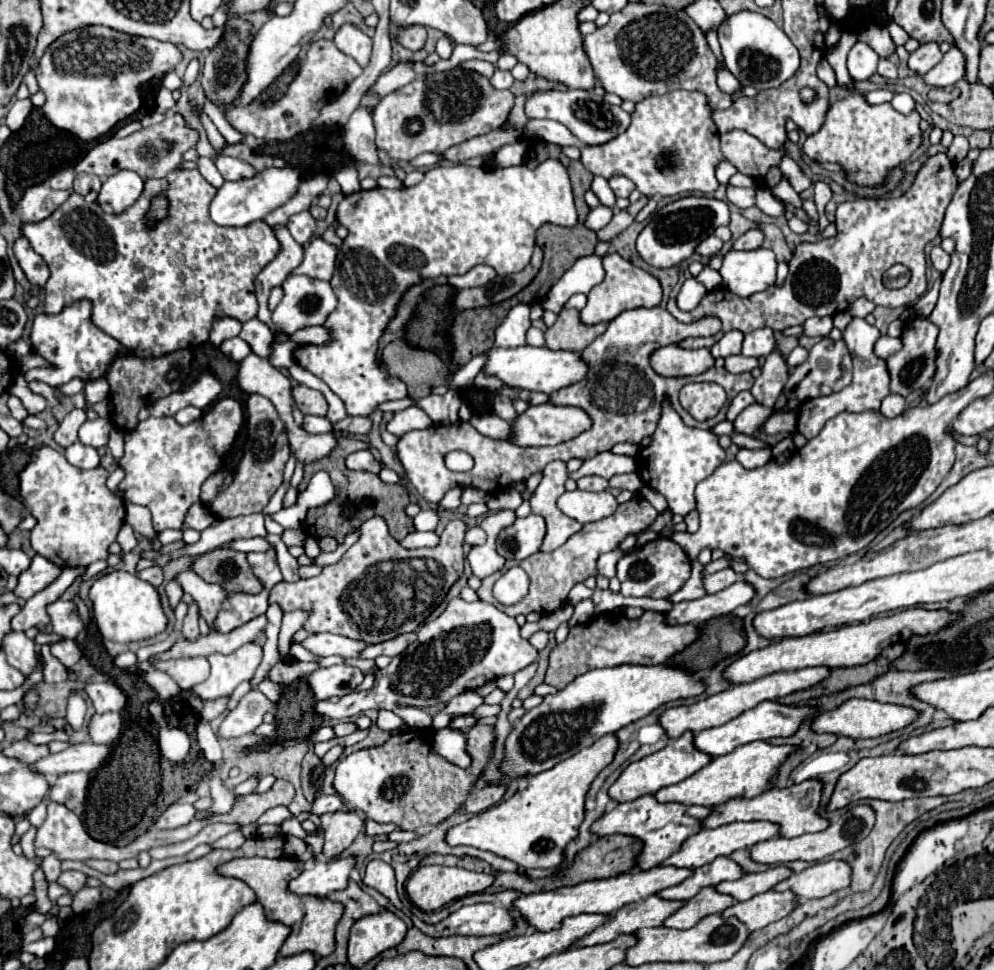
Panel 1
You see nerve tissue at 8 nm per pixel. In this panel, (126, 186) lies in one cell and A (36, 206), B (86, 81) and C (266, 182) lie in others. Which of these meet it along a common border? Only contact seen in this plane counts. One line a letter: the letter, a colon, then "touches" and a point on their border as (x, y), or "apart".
A: apart
B: apart
C: apart

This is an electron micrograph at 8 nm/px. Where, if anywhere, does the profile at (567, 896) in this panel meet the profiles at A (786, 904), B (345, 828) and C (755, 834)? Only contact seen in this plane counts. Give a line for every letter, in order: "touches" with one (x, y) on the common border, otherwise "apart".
A: apart
B: apart
C: touches (677, 866)

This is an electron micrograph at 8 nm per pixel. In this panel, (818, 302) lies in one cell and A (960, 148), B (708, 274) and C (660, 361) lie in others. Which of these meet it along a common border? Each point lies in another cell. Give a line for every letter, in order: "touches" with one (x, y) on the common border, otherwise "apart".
A: touches (949, 158)
B: touches (715, 288)
C: touches (691, 348)

